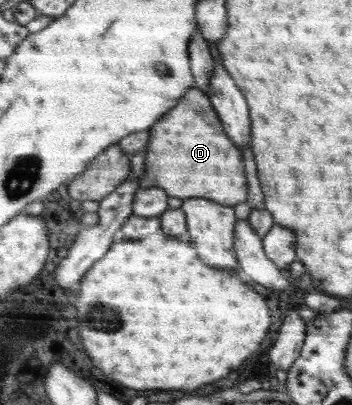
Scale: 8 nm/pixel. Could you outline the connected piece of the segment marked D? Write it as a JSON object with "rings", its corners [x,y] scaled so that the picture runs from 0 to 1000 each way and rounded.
{"rings":[[[551,212],[466,286],[446,316],[418,321],[412,427],[395,437],[401,467],[452,459],[517,496],[571,489],[645,511],[699,499],[702,444],[685,375],[634,326],[594,237]]]}

